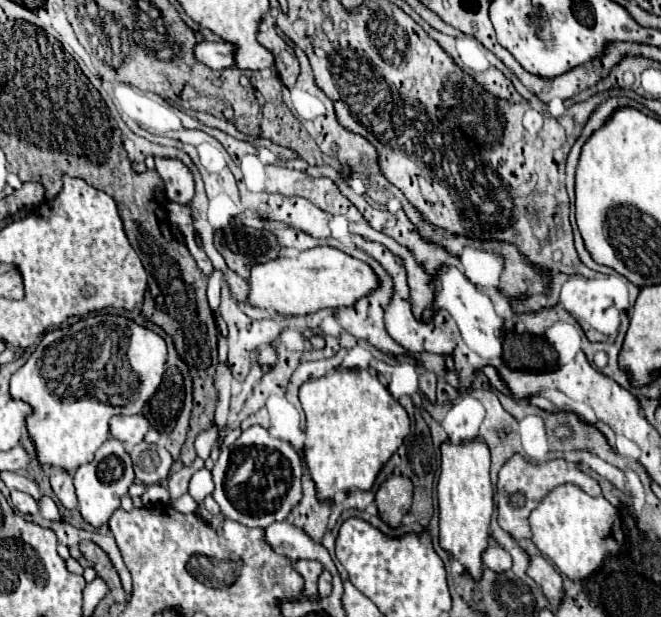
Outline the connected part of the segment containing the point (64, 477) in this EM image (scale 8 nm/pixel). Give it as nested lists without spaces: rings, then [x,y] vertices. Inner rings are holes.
[[[53,469],[49,475],[49,481],[51,481],[51,489],[57,495],[57,499],[61,501],[61,505],[65,509],[75,509],[77,501],[75,501],[75,487],[73,487],[71,475],[63,473],[59,469]]]

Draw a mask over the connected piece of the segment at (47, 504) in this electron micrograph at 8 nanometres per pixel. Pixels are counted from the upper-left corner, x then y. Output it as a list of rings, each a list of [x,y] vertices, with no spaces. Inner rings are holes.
[[[43,497],[43,499],[39,501],[39,509],[41,509],[41,513],[43,513],[45,519],[49,519],[49,521],[61,521],[59,509],[57,509],[57,505],[55,505],[49,497]]]

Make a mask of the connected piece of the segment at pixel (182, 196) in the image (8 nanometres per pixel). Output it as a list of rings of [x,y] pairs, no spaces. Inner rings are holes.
[[[155,159],[157,173],[165,181],[167,199],[179,205],[189,205],[193,199],[193,177],[191,171],[175,159]]]

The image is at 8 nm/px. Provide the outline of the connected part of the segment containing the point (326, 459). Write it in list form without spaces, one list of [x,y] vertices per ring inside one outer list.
[[[337,369],[321,379],[311,379],[299,387],[299,401],[305,411],[307,427],[305,427],[305,463],[315,483],[317,499],[321,503],[331,503],[335,493],[349,493],[349,491],[369,491],[389,461],[389,457],[397,451],[403,439],[409,433],[409,417],[405,409],[391,397],[387,387],[383,387],[377,375],[369,371],[343,371]]]

